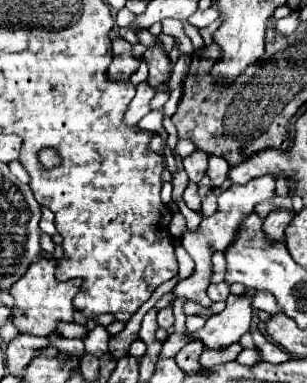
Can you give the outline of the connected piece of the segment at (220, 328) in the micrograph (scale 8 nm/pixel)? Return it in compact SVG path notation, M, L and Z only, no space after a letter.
M251 293L229 295L225 309L217 315L211 315L203 329L189 335L193 339L201 339L209 349L221 349L237 343L239 337L251 327L251 299Z

